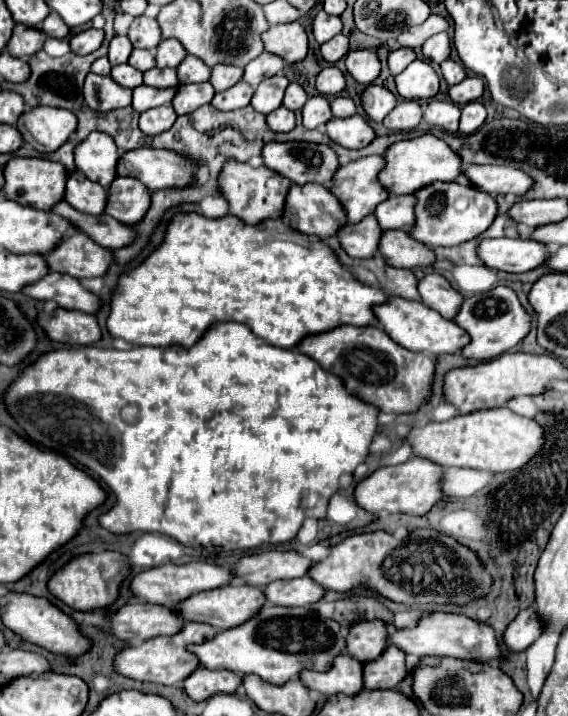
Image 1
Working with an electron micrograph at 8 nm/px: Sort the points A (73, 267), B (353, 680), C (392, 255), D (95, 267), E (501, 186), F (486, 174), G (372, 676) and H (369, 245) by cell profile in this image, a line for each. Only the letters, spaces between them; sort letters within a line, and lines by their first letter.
A D
B
C
E F
G
H

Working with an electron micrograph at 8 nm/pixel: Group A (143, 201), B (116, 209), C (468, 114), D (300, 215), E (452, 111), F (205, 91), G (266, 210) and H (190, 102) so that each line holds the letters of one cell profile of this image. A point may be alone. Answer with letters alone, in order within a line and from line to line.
A B
C
D
E
F H
G

